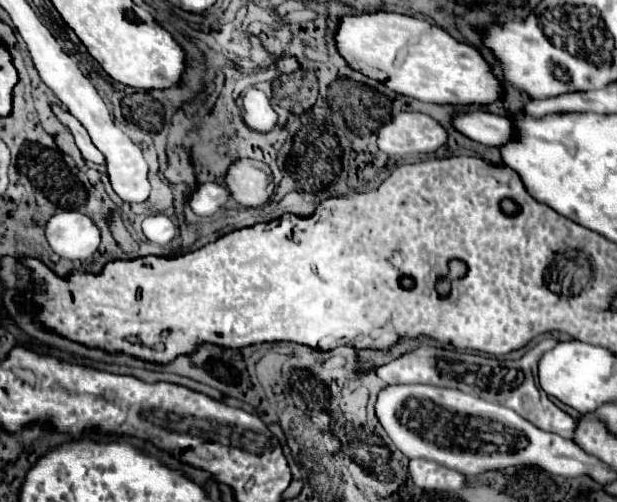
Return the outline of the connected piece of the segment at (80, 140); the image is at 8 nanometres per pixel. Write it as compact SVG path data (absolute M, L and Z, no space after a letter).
M54 106L54 114L56 114L56 116L64 122L64 126L72 132L72 136L74 136L74 140L76 140L76 146L80 148L82 156L84 156L86 160L94 162L94 164L104 166L104 164L106 164L106 162L104 162L104 154L100 154L100 150L94 148L94 144L92 144L88 132L84 130L84 126L82 126L70 112L66 112L66 110L58 108L58 106Z

